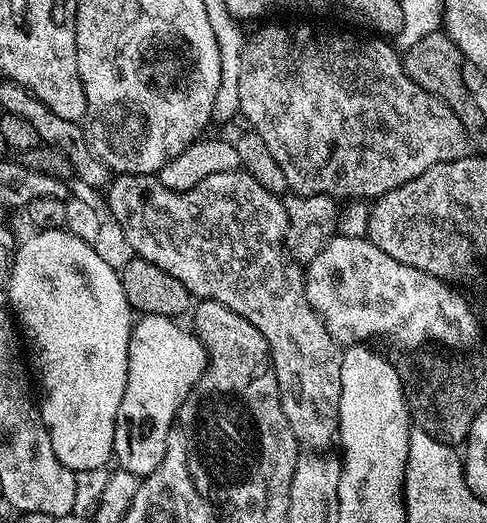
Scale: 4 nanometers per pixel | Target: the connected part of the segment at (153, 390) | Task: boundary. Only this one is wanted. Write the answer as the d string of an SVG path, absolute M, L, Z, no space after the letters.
M145 315L135 320L128 346L126 389L122 393L122 405L118 405L112 446L115 462L121 471L129 471L143 477L158 469L166 453L168 434L177 422L184 398L192 392L194 385L208 368L208 354L200 343L200 338L187 326L179 327L178 324L176 319L167 319L165 315Z

